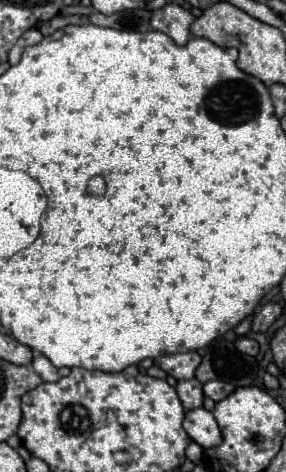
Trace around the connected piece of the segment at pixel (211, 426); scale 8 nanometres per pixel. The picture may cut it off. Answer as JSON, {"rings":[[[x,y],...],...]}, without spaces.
{"rings":[[[202,407],[200,409],[192,409],[192,411],[186,413],[184,429],[204,449],[216,447],[222,441],[222,433],[220,433],[220,427],[218,427],[214,415],[210,411],[202,409]]]}

